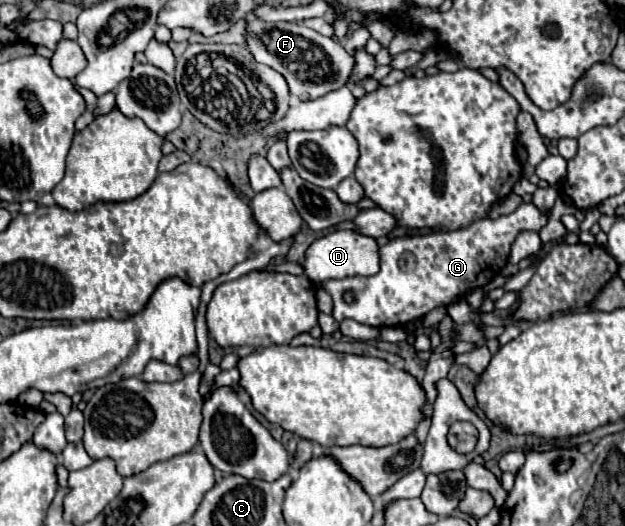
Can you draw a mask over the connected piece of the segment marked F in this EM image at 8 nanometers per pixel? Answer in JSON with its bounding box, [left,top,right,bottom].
[245,17,355,101]

